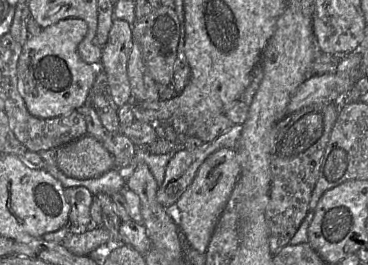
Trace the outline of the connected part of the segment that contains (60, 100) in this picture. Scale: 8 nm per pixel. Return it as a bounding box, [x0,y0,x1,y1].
[17,18,97,118]

